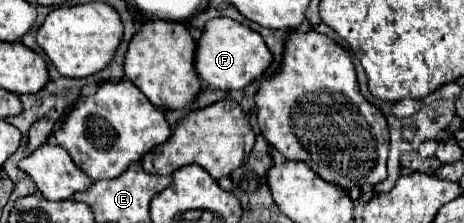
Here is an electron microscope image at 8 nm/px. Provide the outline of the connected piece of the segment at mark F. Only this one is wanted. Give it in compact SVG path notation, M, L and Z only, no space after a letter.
M217 17L207 21L205 31L197 43L195 55L195 69L199 77L215 89L231 91L231 89L245 89L255 79L259 79L273 63L273 53L265 45L263 37L249 29L243 23L237 23L229 17Z

